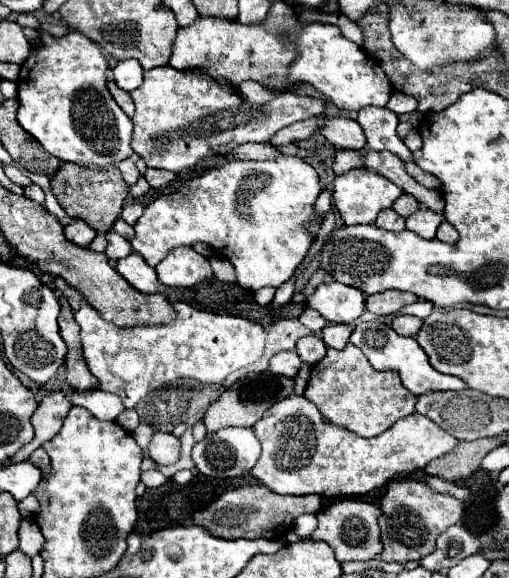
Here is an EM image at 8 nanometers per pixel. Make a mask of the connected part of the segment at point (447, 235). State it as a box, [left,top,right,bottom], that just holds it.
[437,222,457,244]

